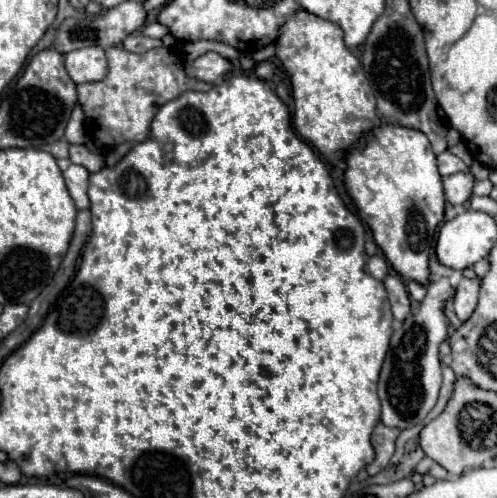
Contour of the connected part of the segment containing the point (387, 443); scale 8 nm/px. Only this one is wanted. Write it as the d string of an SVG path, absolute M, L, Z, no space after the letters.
M381 420L377 422L375 432L371 436L371 444L373 444L373 450L375 450L375 460L367 466L367 472L371 476L381 472L389 464L389 460L391 460L391 456L395 452L395 438L397 436L399 436L397 428L385 426L385 424L381 424Z

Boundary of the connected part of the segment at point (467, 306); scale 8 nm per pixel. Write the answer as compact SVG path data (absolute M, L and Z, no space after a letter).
M463 278L453 296L453 308L459 320L467 320L473 314L477 306L477 294L479 294L479 280Z

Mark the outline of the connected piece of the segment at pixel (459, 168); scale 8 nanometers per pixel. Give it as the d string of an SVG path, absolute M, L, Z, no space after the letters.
M447 150L437 156L437 162L439 162L439 174L441 176L449 176L449 174L455 174L455 172L467 172L469 170L467 164L461 158L453 156Z

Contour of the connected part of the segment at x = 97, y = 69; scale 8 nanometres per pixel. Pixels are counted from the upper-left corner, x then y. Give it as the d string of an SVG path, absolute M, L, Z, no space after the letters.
M79 48L65 54L65 70L75 84L103 80L107 74L107 60L101 48Z

